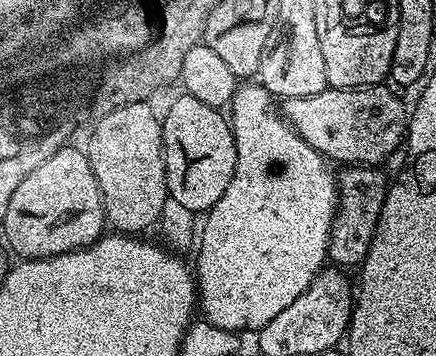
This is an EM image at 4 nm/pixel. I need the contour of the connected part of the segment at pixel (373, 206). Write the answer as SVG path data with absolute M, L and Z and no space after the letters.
M346 166L343 174L337 175L338 211L334 213L334 223L330 229L330 243L326 249L329 261L335 267L361 267L368 256L368 248L378 227L378 217L386 199L388 178L381 169L372 166Z

